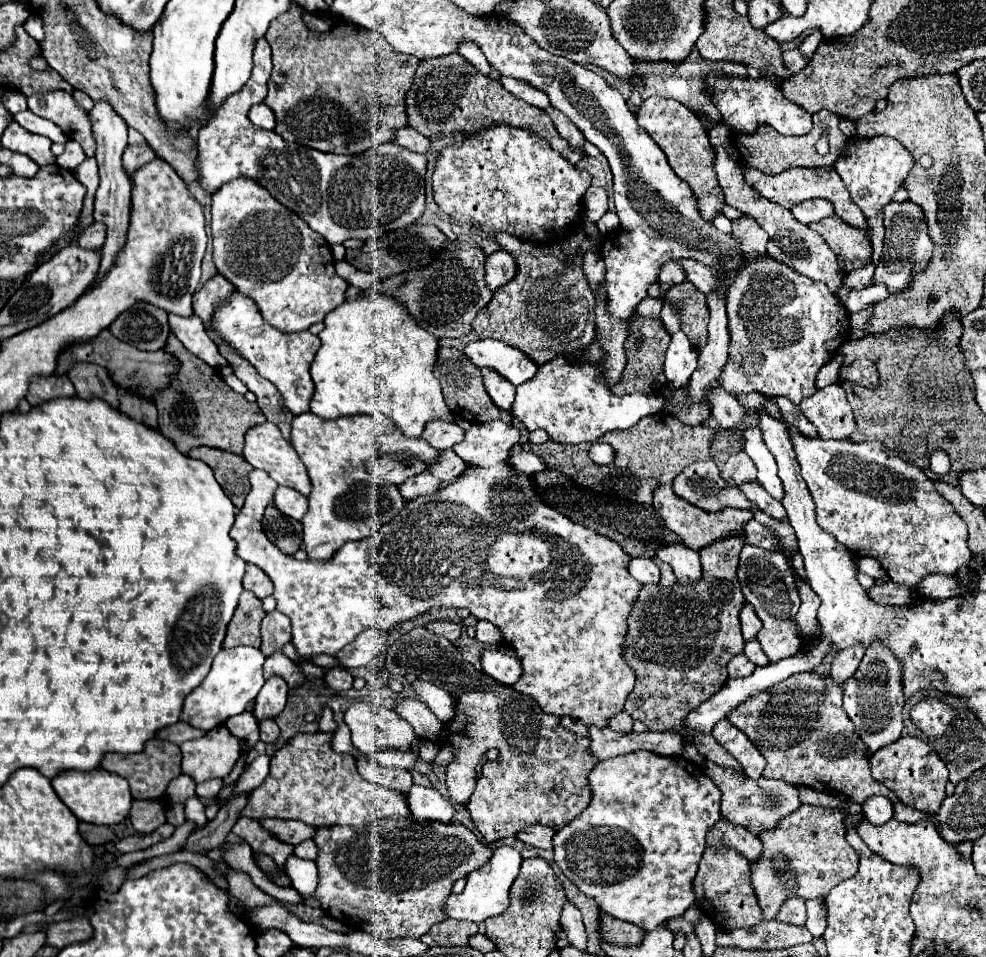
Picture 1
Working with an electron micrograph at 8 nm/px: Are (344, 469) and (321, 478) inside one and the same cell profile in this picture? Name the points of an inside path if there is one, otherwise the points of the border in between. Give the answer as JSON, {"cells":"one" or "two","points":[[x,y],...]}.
{"cells":"one","points":[[330,469]]}

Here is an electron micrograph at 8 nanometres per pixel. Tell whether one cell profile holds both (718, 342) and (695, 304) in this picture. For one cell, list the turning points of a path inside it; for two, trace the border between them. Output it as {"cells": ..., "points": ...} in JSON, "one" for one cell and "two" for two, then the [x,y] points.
{"cells":"two","points":[[699,351],[702,348],[704,348],[708,341],[707,327],[709,324],[710,315],[708,305],[706,304],[707,297]]}

